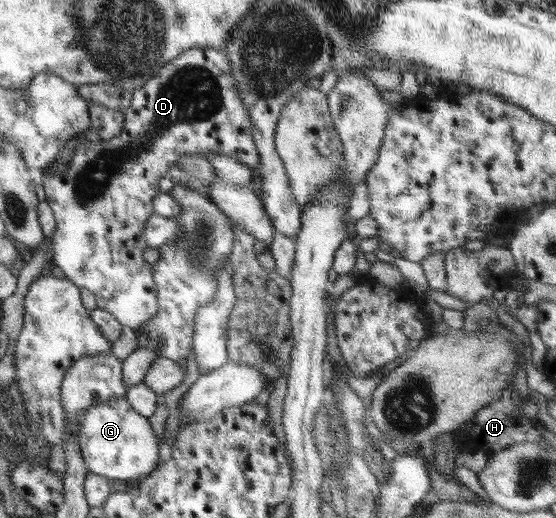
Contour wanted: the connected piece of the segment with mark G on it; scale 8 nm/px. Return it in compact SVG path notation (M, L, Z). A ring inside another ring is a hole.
M125 395L86 409L78 435L80 452L89 472L112 481L144 478L154 471L161 463L158 461L159 441L148 418L132 407Z

